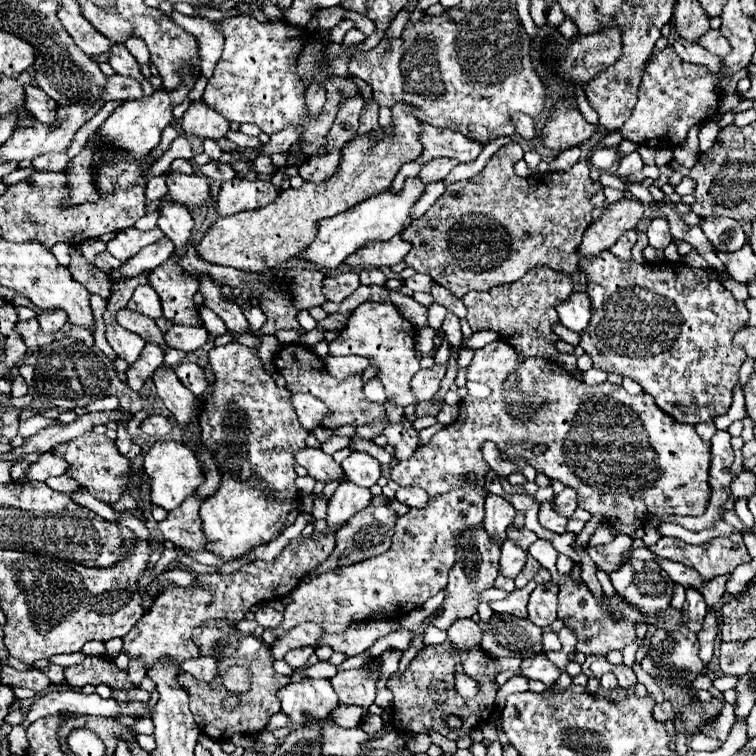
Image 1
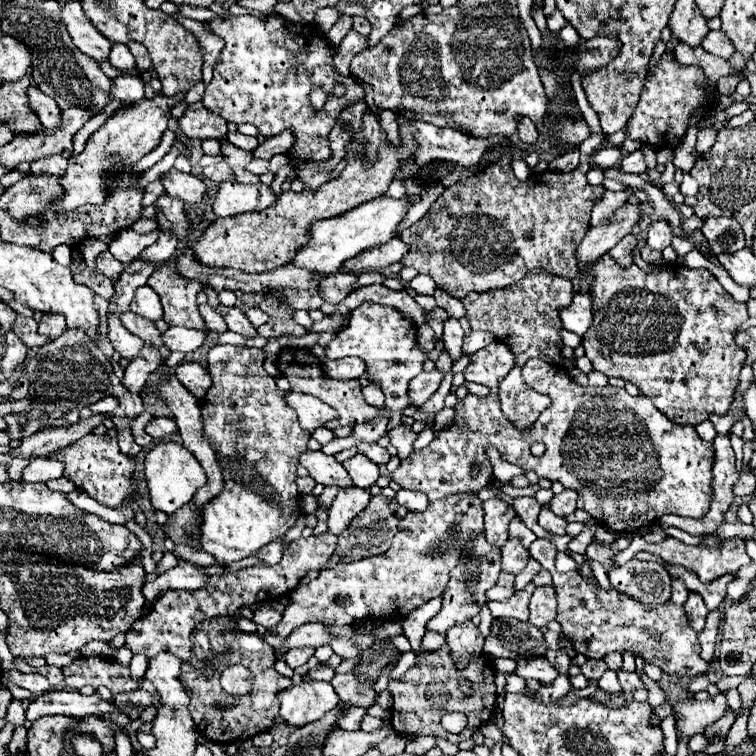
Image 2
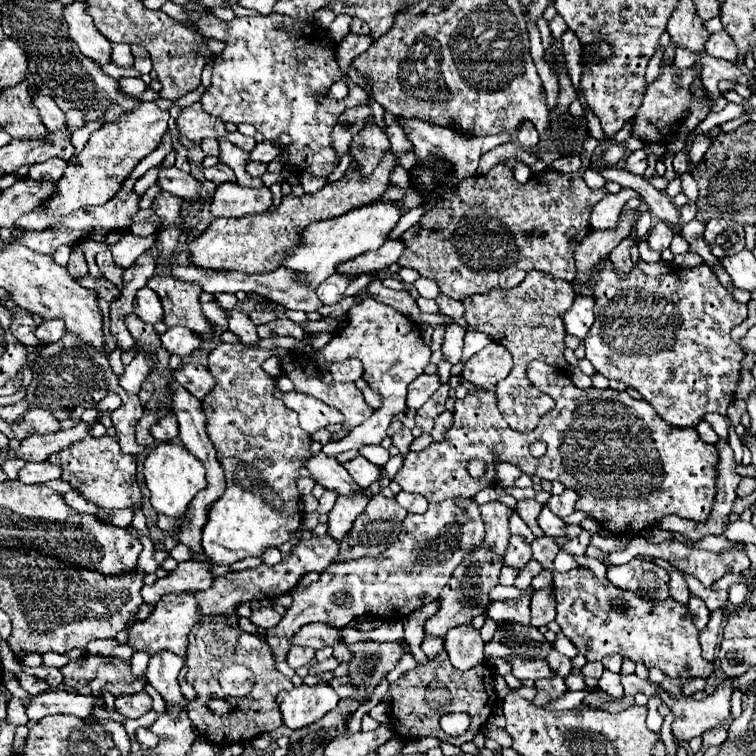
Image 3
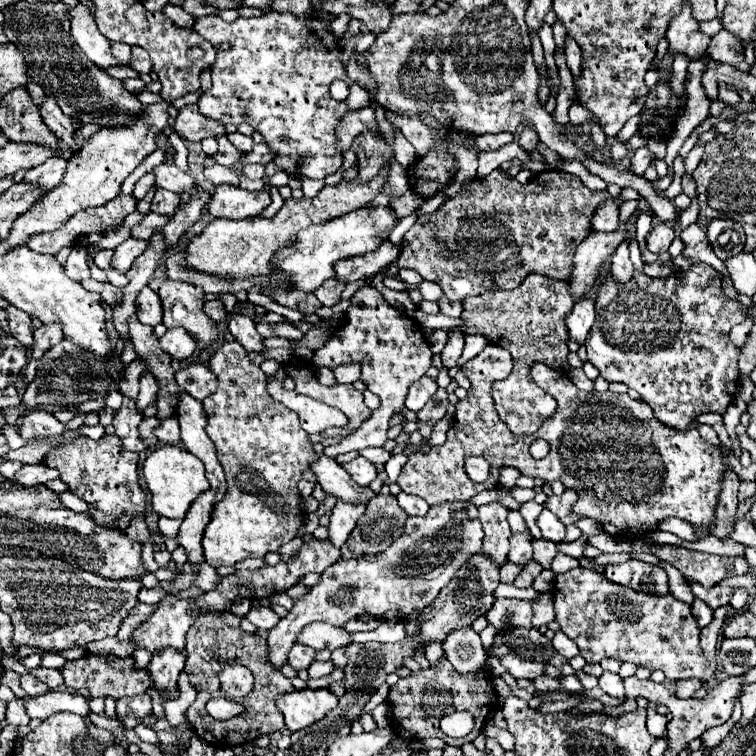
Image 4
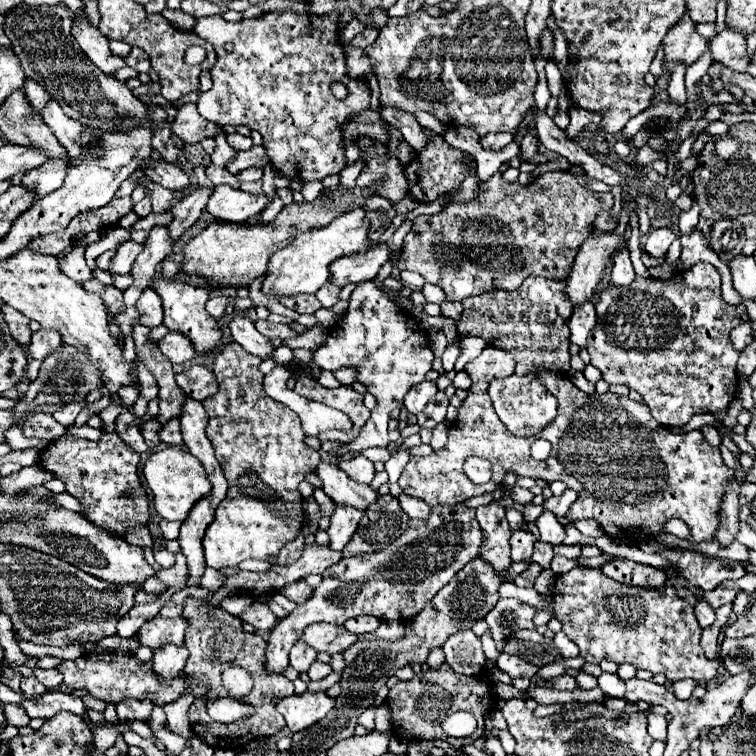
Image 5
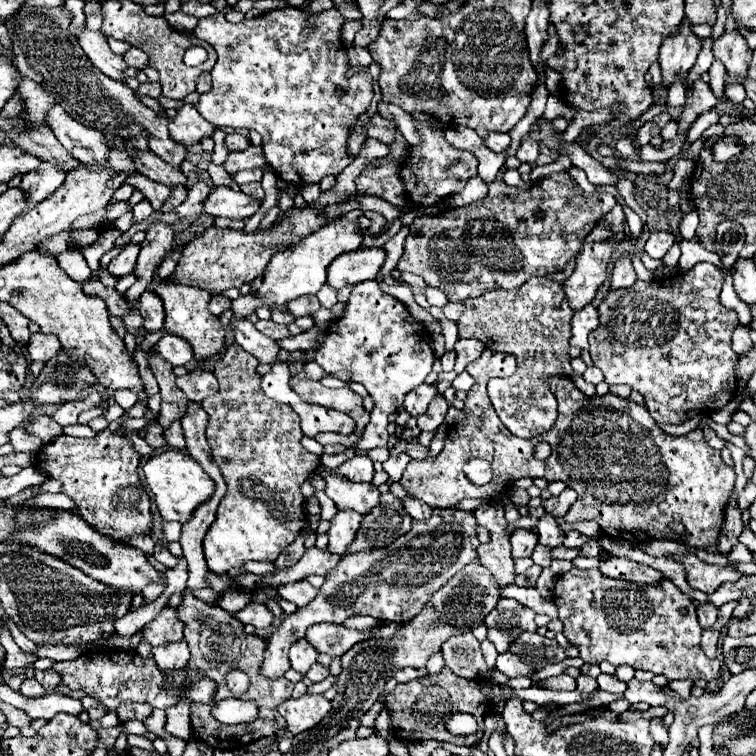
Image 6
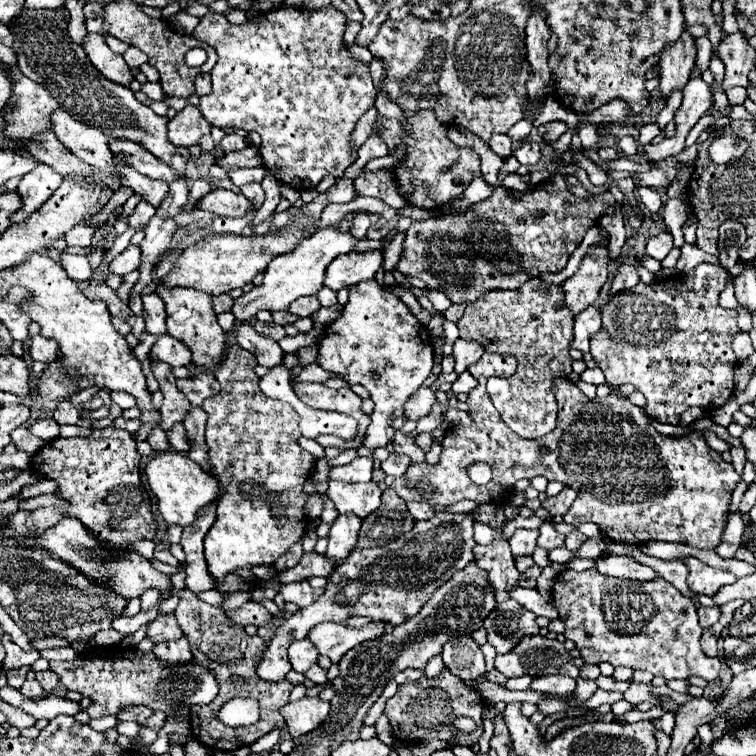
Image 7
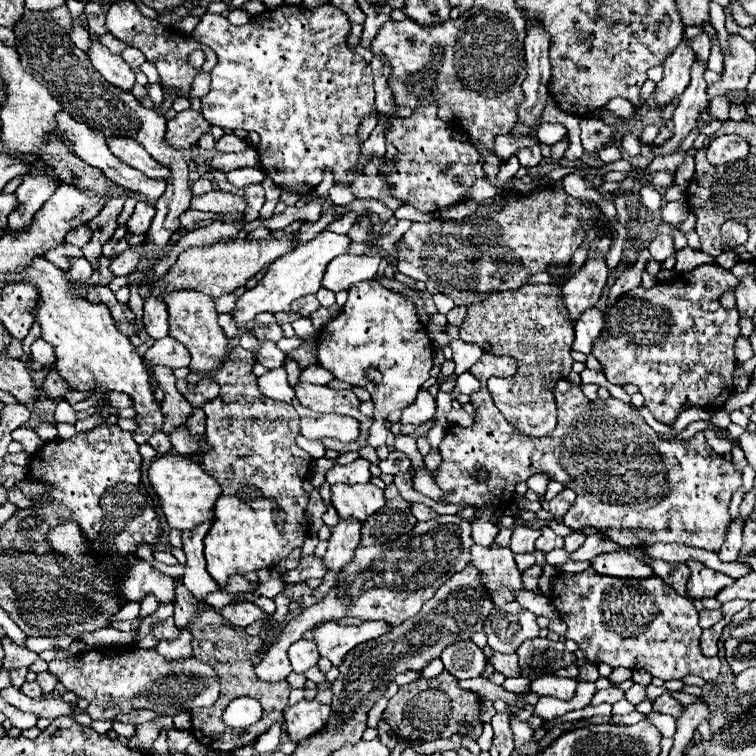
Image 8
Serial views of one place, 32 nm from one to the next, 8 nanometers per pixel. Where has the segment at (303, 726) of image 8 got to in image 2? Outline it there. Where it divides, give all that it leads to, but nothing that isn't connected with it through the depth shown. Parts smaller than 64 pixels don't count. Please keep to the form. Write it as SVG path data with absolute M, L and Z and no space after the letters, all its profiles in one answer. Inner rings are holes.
M302 680L302 684L278 692L278 700L282 704L280 716L290 726L304 726L308 722L320 720L340 702L332 684L322 680Z

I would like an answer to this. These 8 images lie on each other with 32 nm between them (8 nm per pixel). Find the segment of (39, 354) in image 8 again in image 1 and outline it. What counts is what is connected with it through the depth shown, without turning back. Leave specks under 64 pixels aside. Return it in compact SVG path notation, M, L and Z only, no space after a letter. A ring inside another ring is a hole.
M54 308L54 310L38 310L38 322L40 322L40 328L44 332L58 332L64 322L66 322L66 312L60 310L60 308Z

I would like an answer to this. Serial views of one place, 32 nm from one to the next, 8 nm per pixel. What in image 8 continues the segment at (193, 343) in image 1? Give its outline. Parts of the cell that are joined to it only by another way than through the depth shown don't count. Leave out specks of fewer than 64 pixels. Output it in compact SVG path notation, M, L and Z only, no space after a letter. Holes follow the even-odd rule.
M164 336L160 340L154 342L145 353L143 361L152 368L156 364L164 364L168 368L182 368L190 364L190 356L188 350L184 348L184 344L180 344L178 340Z

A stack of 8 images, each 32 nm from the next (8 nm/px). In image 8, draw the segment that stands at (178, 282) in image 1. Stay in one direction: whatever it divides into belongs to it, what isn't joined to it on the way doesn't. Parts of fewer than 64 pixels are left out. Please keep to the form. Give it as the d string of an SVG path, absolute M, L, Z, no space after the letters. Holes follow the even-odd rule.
M176 290L176 292L164 292L162 300L168 306L170 336L176 338L178 342L182 342L192 354L190 370L214 372L216 368L220 368L220 364L224 362L224 356L226 356L228 340L224 336L224 330L216 322L218 314L214 310L212 298L202 292L194 292L194 290Z

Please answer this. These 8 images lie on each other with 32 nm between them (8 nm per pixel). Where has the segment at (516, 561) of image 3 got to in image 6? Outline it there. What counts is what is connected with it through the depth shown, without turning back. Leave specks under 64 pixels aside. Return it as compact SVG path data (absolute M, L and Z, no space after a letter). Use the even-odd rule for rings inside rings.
M516 530L510 536L510 544L512 544L512 558L528 558L534 552L534 546L538 542L538 536L534 530Z

